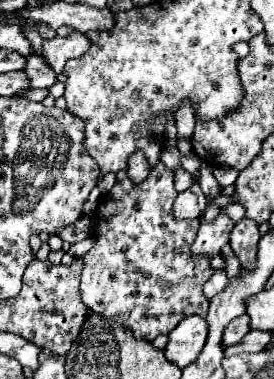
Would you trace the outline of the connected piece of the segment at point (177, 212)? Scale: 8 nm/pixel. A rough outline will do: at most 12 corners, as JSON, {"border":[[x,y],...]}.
{"border":[[179,193],[173,205],[175,219],[199,217],[197,195]]}

